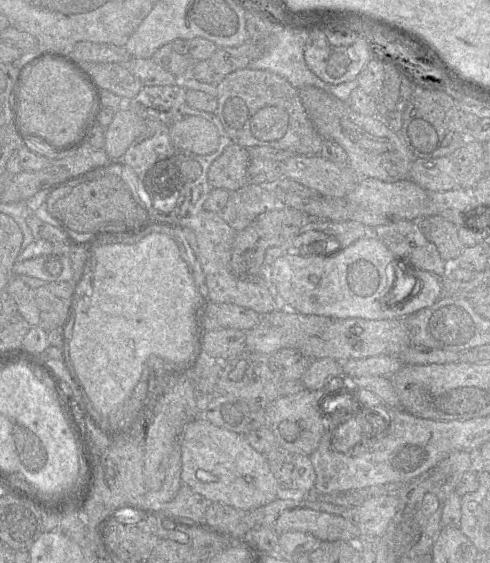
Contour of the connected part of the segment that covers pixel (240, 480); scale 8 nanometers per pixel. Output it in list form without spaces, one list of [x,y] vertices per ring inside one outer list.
[[[204,417],[188,423],[180,436],[182,485],[204,496],[210,502],[229,505],[241,512],[249,512],[262,507],[282,495],[282,490],[271,471],[266,455],[255,450],[245,434],[218,427]]]

